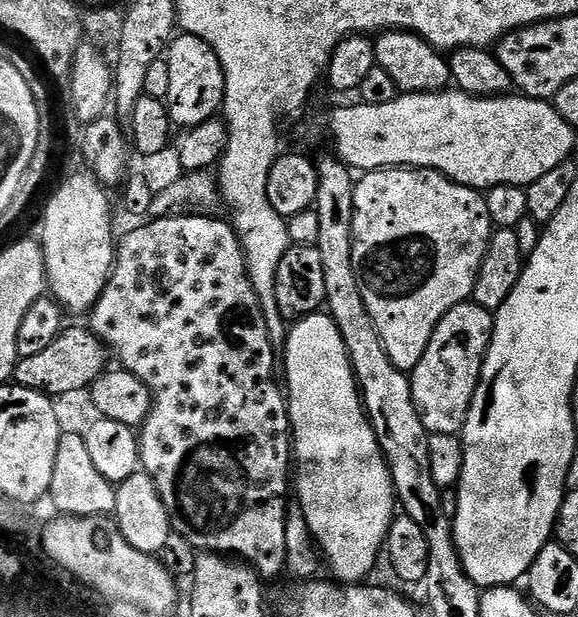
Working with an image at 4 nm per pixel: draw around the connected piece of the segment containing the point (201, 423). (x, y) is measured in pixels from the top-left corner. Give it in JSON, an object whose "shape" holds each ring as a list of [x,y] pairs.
{"shape":[[[202,215],[201,217],[169,217],[151,219],[144,227],[122,236],[117,247],[115,268],[111,280],[105,285],[101,297],[89,312],[89,330],[107,346],[112,356],[119,358],[118,366],[133,373],[151,391],[151,411],[143,422],[139,437],[139,461],[142,470],[157,485],[161,499],[171,518],[174,534],[185,537],[196,552],[214,553],[228,557],[238,557],[248,567],[259,572],[260,576],[283,575],[287,566],[285,547],[285,521],[289,488],[293,483],[293,440],[291,438],[291,418],[287,415],[287,400],[284,388],[275,380],[277,375],[277,348],[271,343],[269,329],[265,325],[265,313],[261,313],[261,301],[253,293],[253,281],[249,281],[247,258],[234,226],[222,218]]]}

